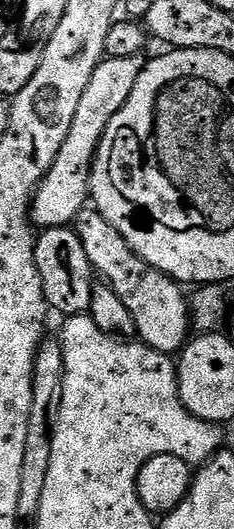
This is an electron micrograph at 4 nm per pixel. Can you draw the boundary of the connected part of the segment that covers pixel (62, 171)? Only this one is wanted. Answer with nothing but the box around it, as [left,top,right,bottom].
[29,55,144,229]

